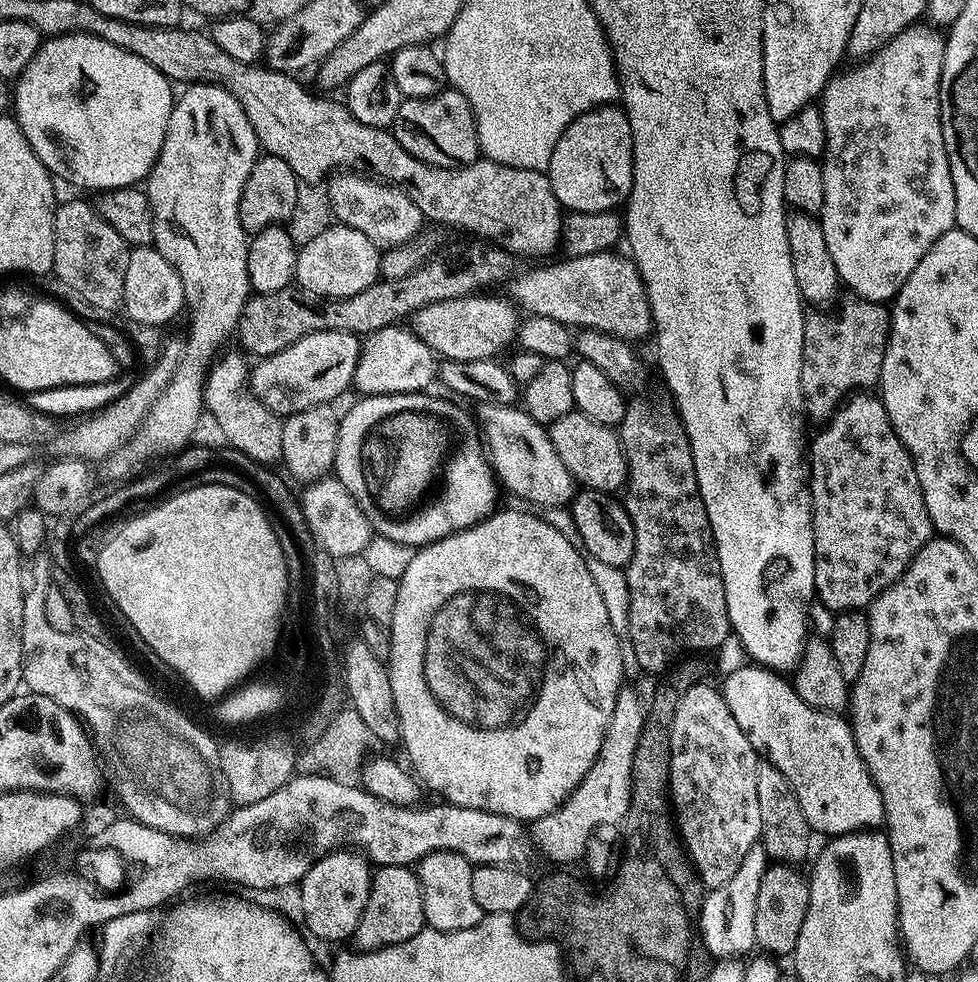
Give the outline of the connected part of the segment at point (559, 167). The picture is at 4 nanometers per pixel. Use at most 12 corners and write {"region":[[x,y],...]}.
{"region":[[623,107],[570,122],[546,175],[561,209],[619,209],[632,189]]}

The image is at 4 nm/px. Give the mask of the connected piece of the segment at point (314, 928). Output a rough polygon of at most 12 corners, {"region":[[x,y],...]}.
{"region":[[316,860],[298,885],[307,935],[351,941],[369,861]]}

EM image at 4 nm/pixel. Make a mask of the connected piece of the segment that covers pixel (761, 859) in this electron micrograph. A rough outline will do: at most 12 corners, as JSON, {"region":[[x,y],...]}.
{"region":[[746,850],[726,886],[700,906],[709,957],[753,951],[755,902],[770,861]]}

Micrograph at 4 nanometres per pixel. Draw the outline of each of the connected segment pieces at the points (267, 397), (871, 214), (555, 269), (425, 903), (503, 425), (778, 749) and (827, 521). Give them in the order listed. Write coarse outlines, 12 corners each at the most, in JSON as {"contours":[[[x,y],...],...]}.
{"contours":[[[311,332],[251,365],[281,417],[349,391],[361,337]],[[945,33],[818,100],[830,258],[886,302],[956,223]],[[609,250],[507,281],[528,316],[635,340],[653,327],[636,263]],[[429,850],[414,873],[427,927],[464,930],[486,913],[474,902],[474,865]],[[488,406],[482,428],[499,481],[548,508],[578,481],[545,425]],[[770,668],[723,680],[813,833],[881,827],[843,715]],[[862,394],[810,444],[815,595],[864,610],[933,539]]]}

